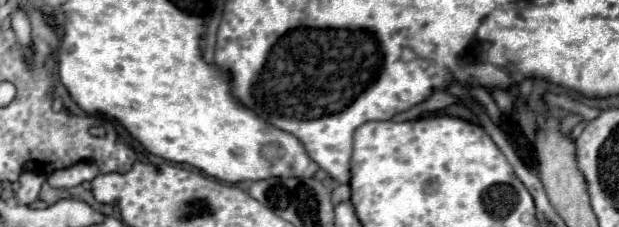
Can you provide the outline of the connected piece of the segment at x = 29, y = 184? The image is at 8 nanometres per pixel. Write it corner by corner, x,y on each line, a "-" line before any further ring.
22,173
20,175
20,189
16,191
16,201
22,205
36,201
44,181
46,181
46,177
40,173

